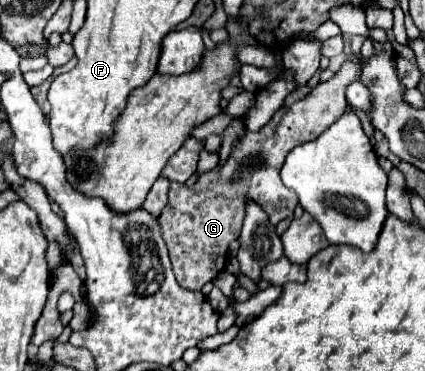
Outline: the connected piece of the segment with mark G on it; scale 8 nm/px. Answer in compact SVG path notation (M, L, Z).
M353 56L347 60L341 70L323 84L317 84L303 100L281 108L277 126L275 116L263 132L247 132L245 138L233 144L233 150L225 164L201 174L197 182L189 188L185 184L169 186L169 202L159 214L159 224L163 232L163 240L169 248L169 258L173 264L173 274L181 288L201 290L207 282L211 282L219 272L223 272L227 264L227 250L233 240L239 238L241 224L245 218L245 202L247 198L265 208L269 214L269 222L275 226L277 222L291 218L297 206L297 194L281 182L281 166L285 162L287 152L291 152L297 144L309 142L325 132L339 116L347 110L345 88L349 82L359 80L363 68L363 60Z

